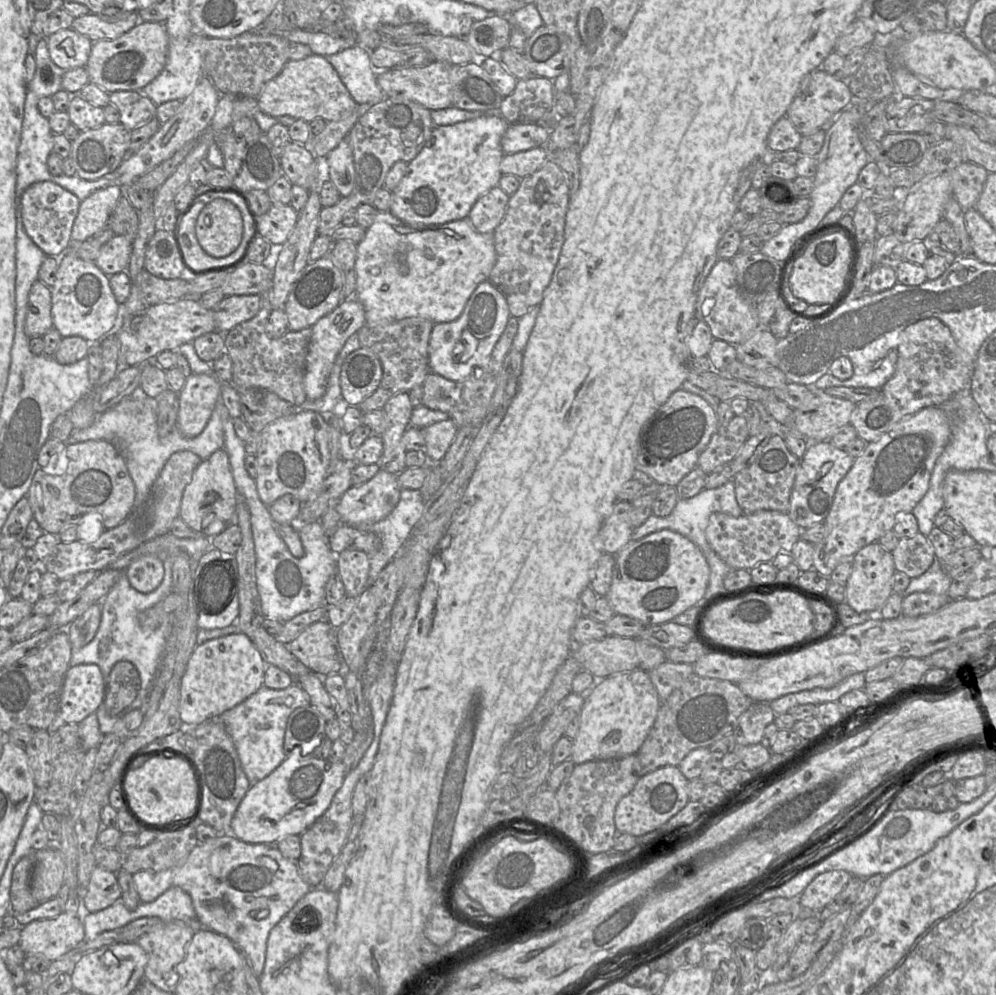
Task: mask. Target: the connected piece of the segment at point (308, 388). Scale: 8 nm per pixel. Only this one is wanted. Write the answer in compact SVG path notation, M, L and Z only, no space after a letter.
M353 297L342 300L331 313L321 317L311 327L312 336L308 345L304 373L304 390L308 400L316 400L325 394L337 355L348 338L358 332L365 323L365 308L358 299Z

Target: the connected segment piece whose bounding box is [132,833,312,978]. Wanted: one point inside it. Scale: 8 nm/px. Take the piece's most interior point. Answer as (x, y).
(239, 890)

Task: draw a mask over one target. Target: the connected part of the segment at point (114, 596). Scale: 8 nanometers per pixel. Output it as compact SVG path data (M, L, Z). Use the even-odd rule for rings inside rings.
M163 561L163 565L164 578L160 586L149 593L141 593L135 590L129 583L125 571L121 571L118 581L101 602L102 616L96 635L86 646L80 649L72 649L69 663L70 667L80 664L96 664L102 672L106 685L113 666L119 661L132 663L139 672L140 689L136 698L128 707L116 716L111 716L107 713L104 702L96 710L95 714L98 718L99 728L103 736L112 733L113 727L118 719L130 711L144 707L157 676L167 638L171 634L172 626L174 626L175 617L174 615L168 615L155 630L143 630L138 619L138 614L160 603L171 593L172 561ZM103 639L109 639L110 645L109 649L104 654L101 654L99 652L99 643Z

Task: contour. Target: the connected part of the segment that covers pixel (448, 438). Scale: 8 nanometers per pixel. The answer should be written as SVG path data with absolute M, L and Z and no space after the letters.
M452 419L436 422L422 428L425 438L425 453L430 463L439 463L454 441L459 427Z

